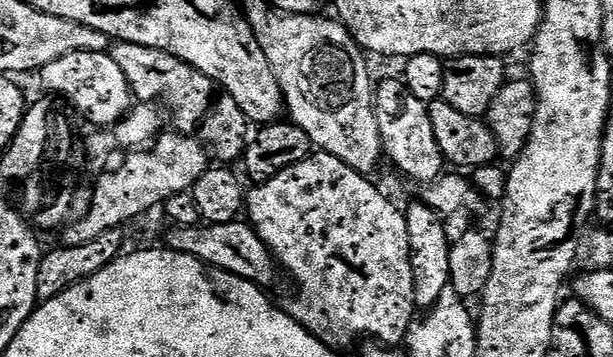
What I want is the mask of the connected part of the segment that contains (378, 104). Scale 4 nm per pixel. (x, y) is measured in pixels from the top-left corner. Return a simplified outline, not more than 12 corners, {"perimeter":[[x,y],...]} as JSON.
{"perimeter":[[400,78],[372,96],[384,158],[420,185],[447,162],[429,108]]}

